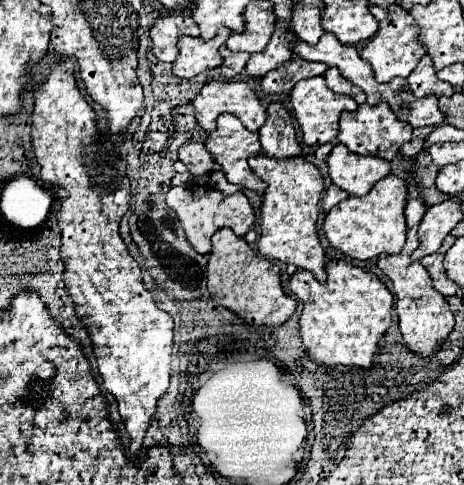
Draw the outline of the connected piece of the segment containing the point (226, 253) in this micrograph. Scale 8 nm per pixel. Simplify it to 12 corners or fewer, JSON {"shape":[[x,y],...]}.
{"shape":[[232,229],[212,237],[210,297],[250,325],[296,311],[274,261]]}

